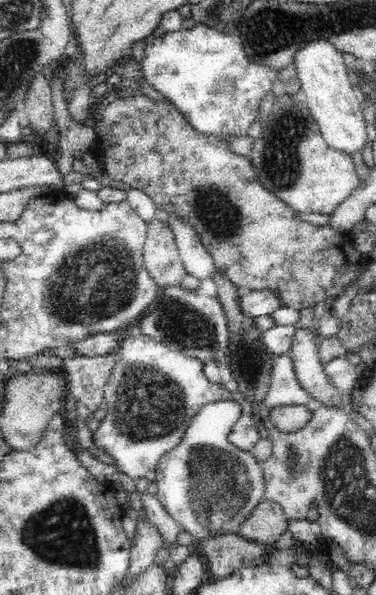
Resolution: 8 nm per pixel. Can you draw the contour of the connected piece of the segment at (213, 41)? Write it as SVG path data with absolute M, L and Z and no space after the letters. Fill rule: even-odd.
M199 24L193 29L180 29L154 38L147 44L145 54L140 61L143 79L189 121L198 133L226 139L230 135L248 135L250 125L254 123L262 97L271 91L272 84L279 72L268 65L262 65L246 56L238 33L223 33L218 29Z

